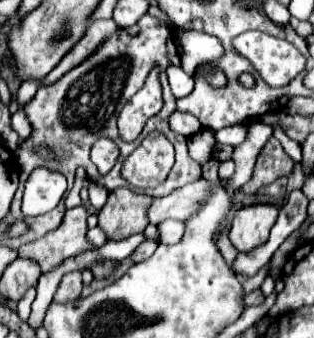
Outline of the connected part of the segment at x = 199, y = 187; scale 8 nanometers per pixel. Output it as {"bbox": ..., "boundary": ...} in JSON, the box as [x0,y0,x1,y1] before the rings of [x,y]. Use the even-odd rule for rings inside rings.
{"bbox":[147,178,207,224],"boundary":[[[199,178],[193,184],[187,184],[179,188],[179,192],[173,192],[165,198],[155,198],[149,206],[147,218],[149,224],[159,224],[161,220],[173,218],[173,220],[185,220],[197,210],[197,202],[207,194],[207,182]]]}

